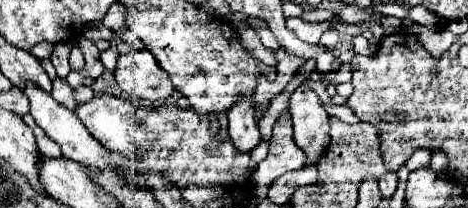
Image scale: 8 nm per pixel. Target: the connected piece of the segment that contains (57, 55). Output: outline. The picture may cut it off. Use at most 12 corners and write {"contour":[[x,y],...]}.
{"contour":[[57,43],[51,63],[59,77],[67,77],[71,43]]}

